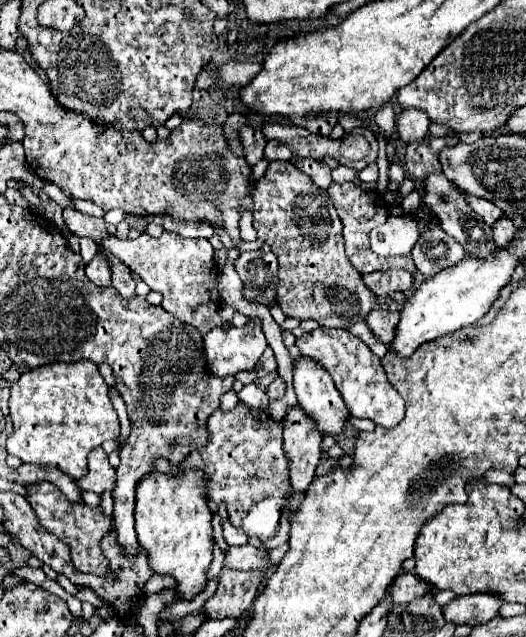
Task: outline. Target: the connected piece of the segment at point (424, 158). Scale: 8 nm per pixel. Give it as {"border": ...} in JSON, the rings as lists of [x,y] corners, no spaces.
{"border":[[[432,134],[426,136],[422,144],[408,144],[406,154],[404,154],[404,166],[406,172],[414,178],[426,178],[432,172],[442,172],[440,168],[440,158],[438,154],[456,140],[454,136],[448,138],[436,138]]]}

